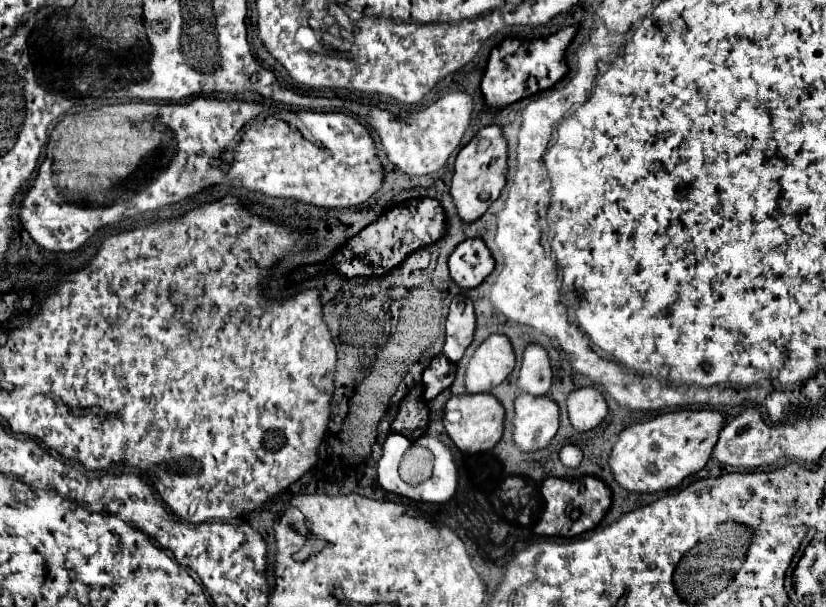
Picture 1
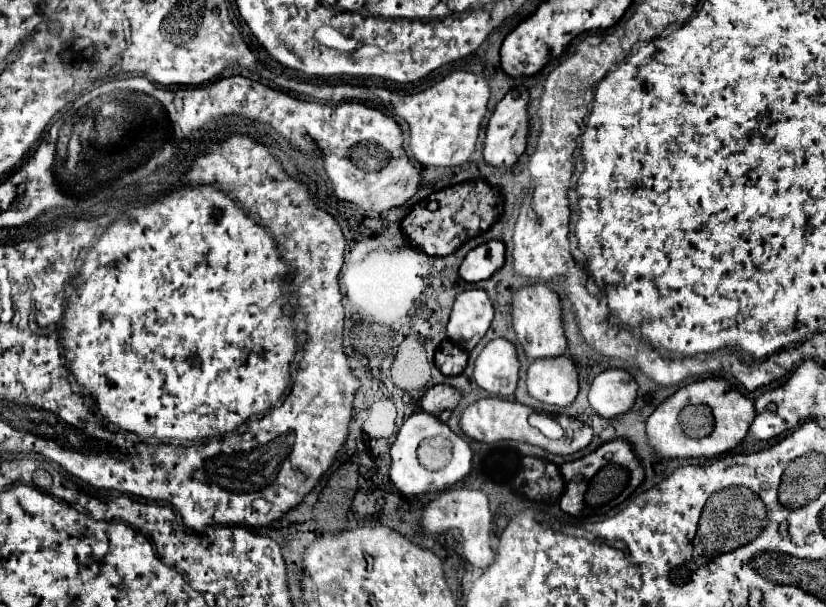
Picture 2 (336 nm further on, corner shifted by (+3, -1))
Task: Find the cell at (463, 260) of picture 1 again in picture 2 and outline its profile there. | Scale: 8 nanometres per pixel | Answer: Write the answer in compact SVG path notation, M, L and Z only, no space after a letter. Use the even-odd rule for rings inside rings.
M488 241L472 249L460 265L460 277L468 283L488 279L504 263L504 243Z

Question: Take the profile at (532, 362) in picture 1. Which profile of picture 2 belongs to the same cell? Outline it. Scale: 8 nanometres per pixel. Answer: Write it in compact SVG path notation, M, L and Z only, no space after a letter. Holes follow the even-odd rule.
M528 285L514 293L514 297L512 297L512 325L518 335L520 345L524 347L524 353L530 361L564 355L566 337L564 337L564 329L562 329L558 295L552 289L548 289L546 285Z

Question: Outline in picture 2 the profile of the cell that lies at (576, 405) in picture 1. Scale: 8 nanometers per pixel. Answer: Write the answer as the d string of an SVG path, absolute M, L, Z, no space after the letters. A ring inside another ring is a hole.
M610 369L600 373L590 387L588 401L590 407L600 417L616 417L620 413L626 413L634 399L636 399L636 381L620 369Z

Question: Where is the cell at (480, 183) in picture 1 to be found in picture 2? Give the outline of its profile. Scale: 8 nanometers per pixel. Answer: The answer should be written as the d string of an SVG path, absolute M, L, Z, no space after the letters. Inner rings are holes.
M526 87L512 89L498 105L496 111L492 113L488 127L486 127L486 139L484 139L484 161L490 167L512 167L518 157L526 149L526 135L528 135L528 91Z

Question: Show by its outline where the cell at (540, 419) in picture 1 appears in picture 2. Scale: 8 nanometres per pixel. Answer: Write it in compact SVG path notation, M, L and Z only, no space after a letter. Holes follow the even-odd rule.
M570 357L534 361L528 367L528 393L540 403L568 407L578 393L578 373Z

